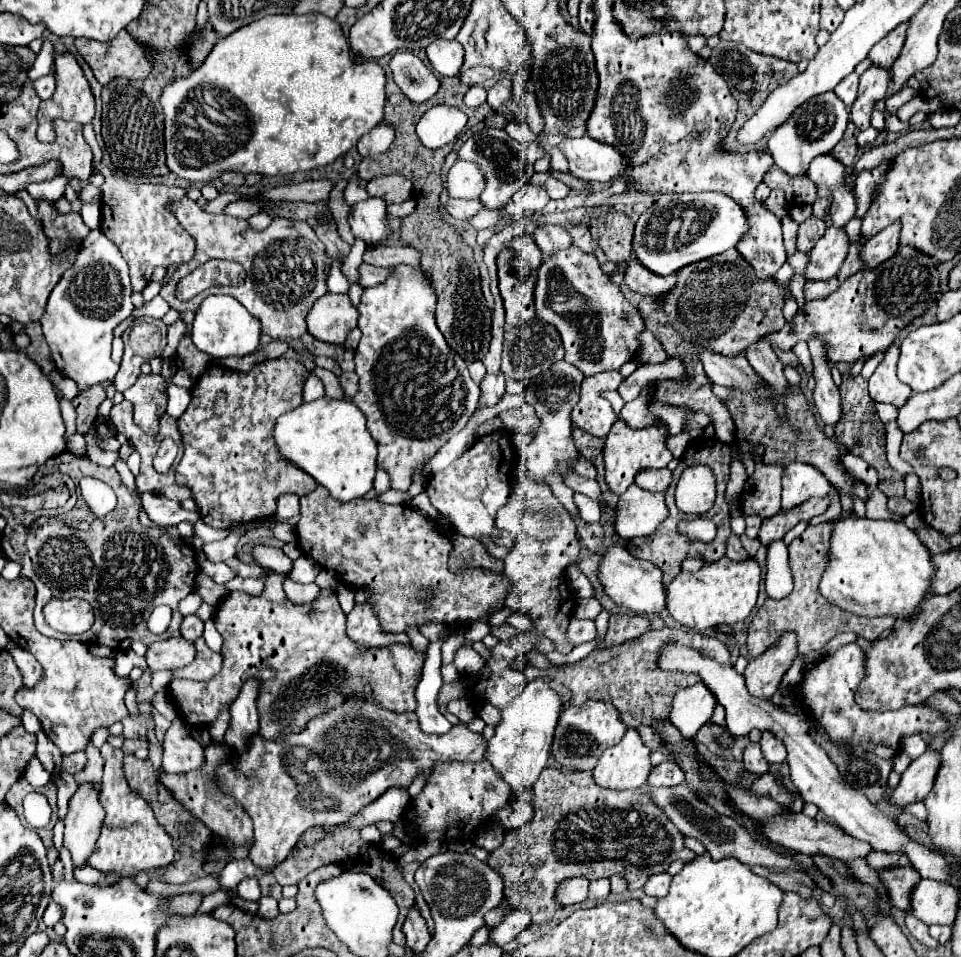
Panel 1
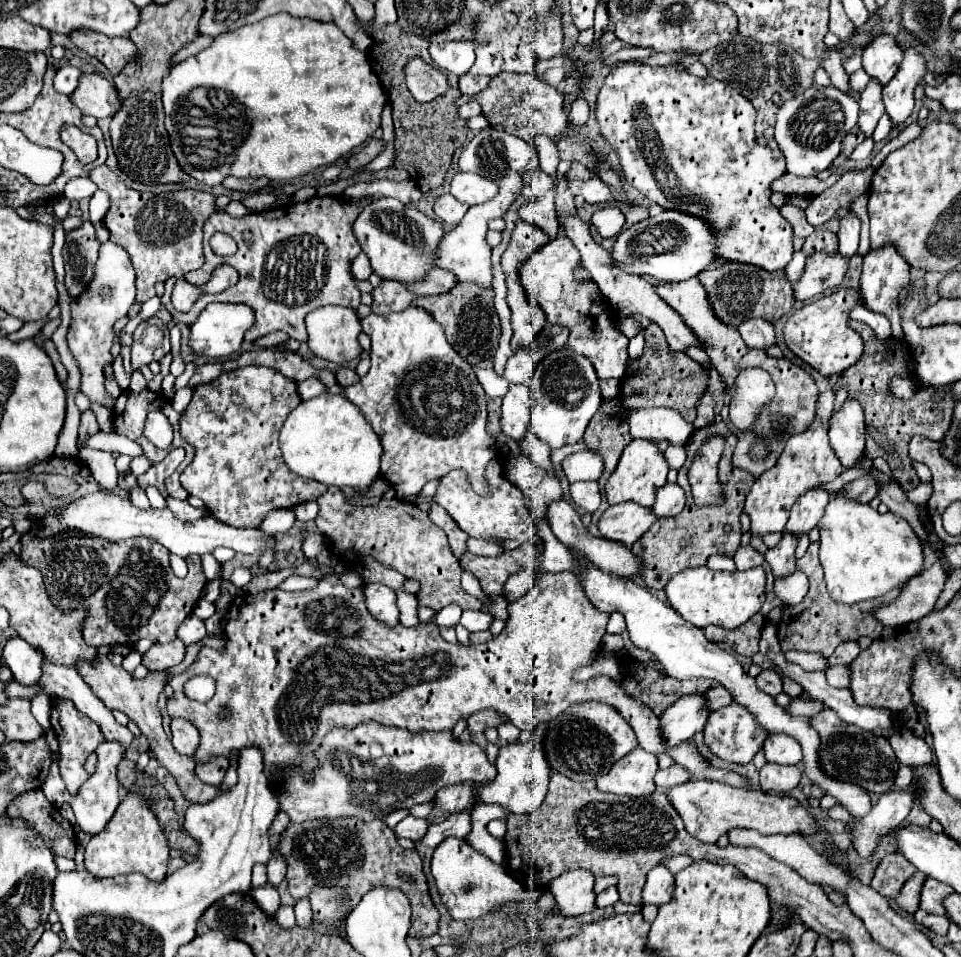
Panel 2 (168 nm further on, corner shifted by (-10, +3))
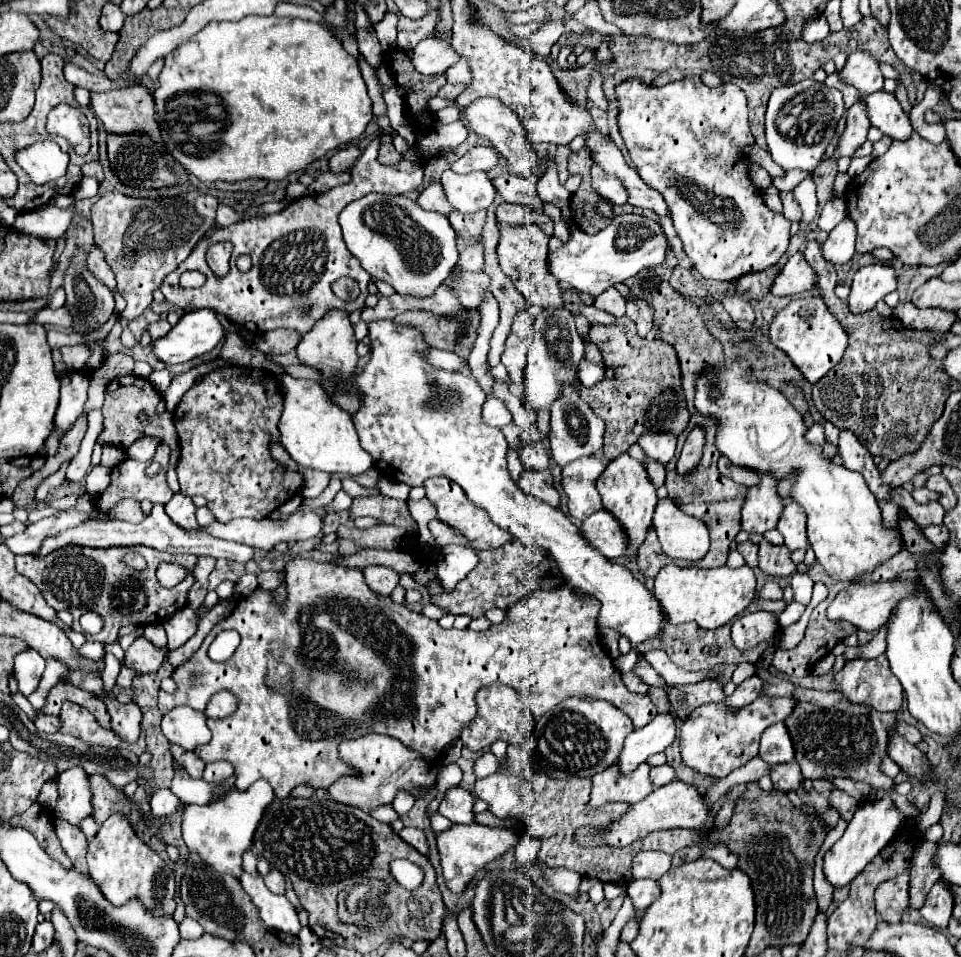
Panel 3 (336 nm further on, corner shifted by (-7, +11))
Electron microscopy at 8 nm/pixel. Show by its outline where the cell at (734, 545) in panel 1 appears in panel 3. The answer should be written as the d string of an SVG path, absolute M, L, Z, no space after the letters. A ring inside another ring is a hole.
M749 540L741 542L741 544L737 544L737 550L745 558L745 562L747 562L749 568L757 566L757 546L753 542L749 542Z

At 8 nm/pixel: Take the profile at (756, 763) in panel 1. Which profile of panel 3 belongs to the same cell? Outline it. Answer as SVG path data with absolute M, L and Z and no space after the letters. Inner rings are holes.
M787 762L787 764L775 764L771 768L771 780L773 788L779 792L797 792L803 784L803 776L799 772L797 762Z

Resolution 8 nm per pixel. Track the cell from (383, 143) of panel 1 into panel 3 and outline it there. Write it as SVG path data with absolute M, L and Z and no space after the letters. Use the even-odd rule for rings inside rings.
M357 146L343 148L343 150L339 150L337 154L331 156L331 160L329 160L329 170L335 172L335 174L345 172L345 170L349 170L349 168L357 162L359 156L361 156L361 150L359 150Z

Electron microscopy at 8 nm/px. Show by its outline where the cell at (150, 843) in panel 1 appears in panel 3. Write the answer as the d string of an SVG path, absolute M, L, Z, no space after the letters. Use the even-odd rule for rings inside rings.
M115 814L103 822L97 836L89 842L87 862L91 870L91 878L103 892L103 896L117 906L127 904L127 900L141 900L145 908L151 912L163 912L169 916L175 912L175 876L171 868L165 868L165 862L145 846L133 832L129 820L123 814Z

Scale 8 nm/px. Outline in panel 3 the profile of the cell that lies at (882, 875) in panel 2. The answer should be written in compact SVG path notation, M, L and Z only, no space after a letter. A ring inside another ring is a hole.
M903 872L897 878L883 882L875 892L877 914L889 924L901 922L901 916L909 908L909 874Z

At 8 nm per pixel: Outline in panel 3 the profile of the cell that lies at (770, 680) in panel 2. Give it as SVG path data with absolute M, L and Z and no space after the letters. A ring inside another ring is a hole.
M751 676L743 684L739 684L737 690L723 700L723 704L727 704L729 710L735 710L735 708L739 710L739 708L743 708L743 706L747 706L747 704L751 704L751 702L755 702L759 698L761 686L763 686L761 678Z

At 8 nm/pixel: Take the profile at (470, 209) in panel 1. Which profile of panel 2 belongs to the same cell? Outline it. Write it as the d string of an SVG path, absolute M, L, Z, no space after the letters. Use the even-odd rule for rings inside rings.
M442 194L436 204L434 204L434 214L442 220L442 222L450 222L450 224L460 224L460 220L464 218L464 214L468 212L470 206L454 200L454 196L450 194Z

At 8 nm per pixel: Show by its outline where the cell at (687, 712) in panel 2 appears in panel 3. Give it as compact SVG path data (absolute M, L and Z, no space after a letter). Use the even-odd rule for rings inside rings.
M657 714L651 724L633 730L631 736L627 736L617 760L619 772L631 774L639 764L647 762L649 756L663 752L675 740L675 732L677 730L673 714Z

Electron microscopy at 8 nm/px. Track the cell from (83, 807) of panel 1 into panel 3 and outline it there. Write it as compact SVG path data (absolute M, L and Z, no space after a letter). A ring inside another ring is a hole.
M105 696L103 704L107 706L107 712L111 716L111 724L113 724L115 734L121 736L121 740L135 742L141 732L141 720L143 720L141 708L135 702L121 704L113 696Z

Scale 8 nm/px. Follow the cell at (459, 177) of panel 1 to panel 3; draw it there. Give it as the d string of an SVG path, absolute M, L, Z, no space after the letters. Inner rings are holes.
M445 170L441 174L441 184L453 210L463 214L485 210L493 204L495 198L495 188L485 172L471 172L461 176L453 170Z

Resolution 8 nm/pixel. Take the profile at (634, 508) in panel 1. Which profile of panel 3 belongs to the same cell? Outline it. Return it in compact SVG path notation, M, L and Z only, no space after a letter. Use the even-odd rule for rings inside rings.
M599 510L583 520L581 534L587 536L587 542L591 542L591 546L597 548L607 560L623 556L627 550L625 532L607 510Z

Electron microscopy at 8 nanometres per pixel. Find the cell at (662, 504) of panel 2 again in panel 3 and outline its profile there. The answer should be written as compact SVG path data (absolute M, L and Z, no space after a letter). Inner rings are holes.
M669 498L659 500L653 528L659 536L661 548L667 556L677 560L701 560L709 548L709 532L707 526L683 514Z

